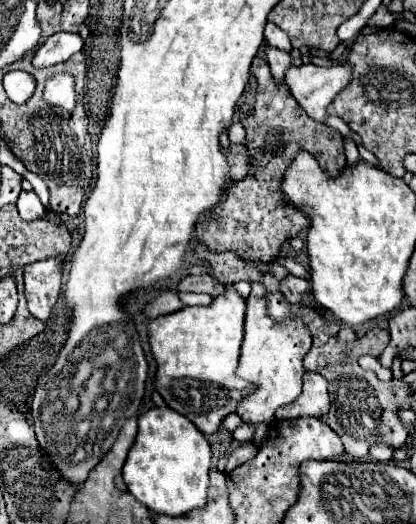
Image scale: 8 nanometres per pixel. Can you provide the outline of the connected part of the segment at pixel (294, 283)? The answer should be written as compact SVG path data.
M288 275L288 277L284 277L282 283L280 283L280 291L284 293L284 297L286 297L286 301L288 301L290 305L302 303L304 295L310 291L310 283L308 283L306 279L298 279L298 277Z

